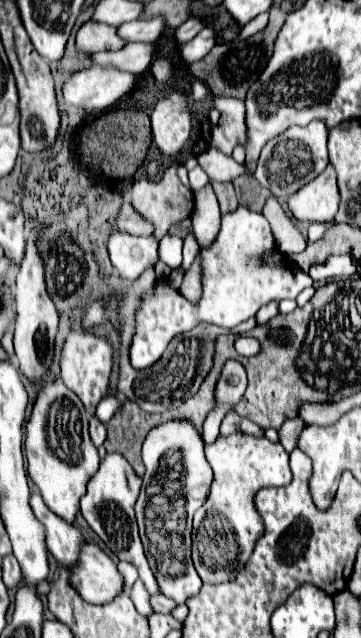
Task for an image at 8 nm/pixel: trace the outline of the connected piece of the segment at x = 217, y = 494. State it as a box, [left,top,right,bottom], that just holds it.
[193,434,291,584]

